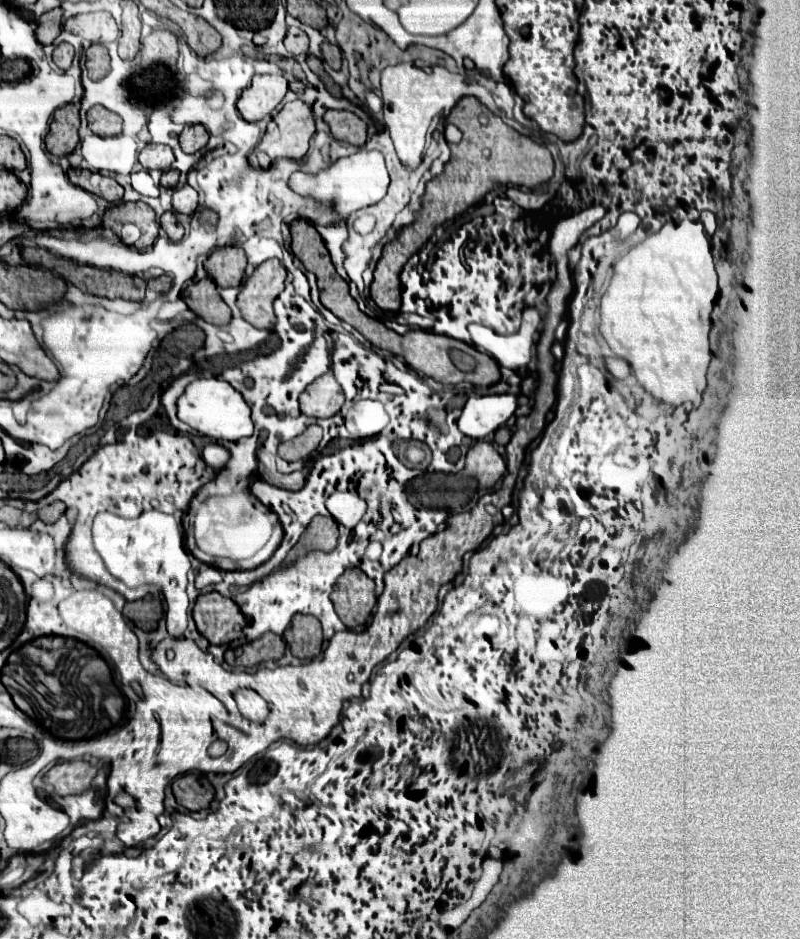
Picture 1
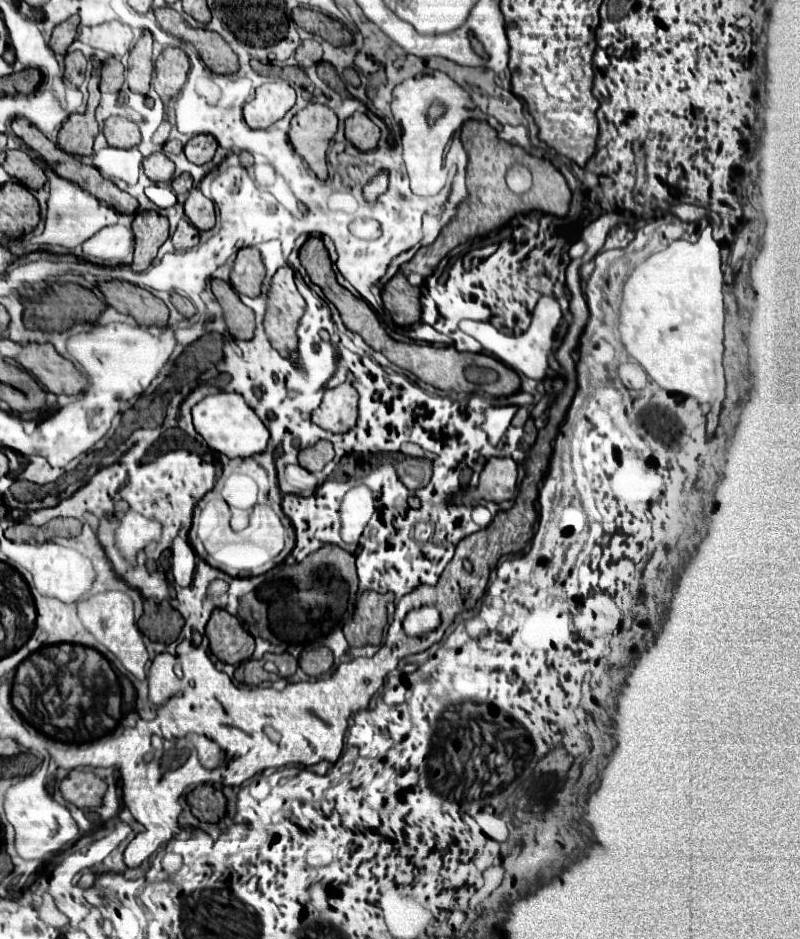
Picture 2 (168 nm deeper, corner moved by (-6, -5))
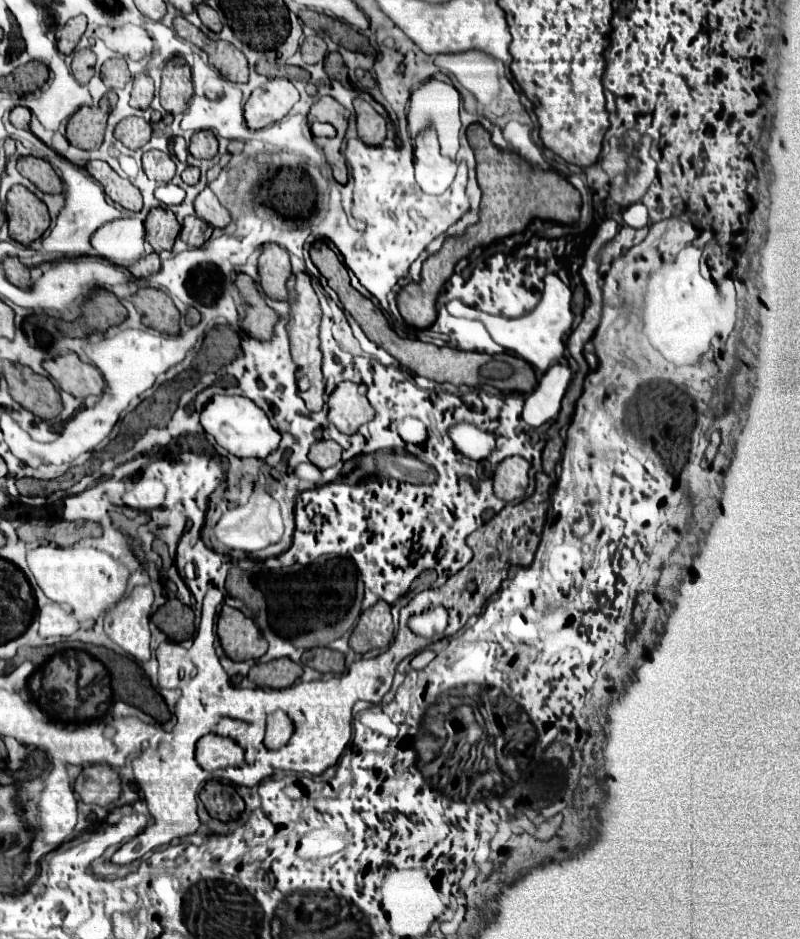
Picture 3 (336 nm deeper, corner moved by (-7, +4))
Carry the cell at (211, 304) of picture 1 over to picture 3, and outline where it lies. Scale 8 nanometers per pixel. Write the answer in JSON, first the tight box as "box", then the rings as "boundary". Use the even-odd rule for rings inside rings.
{"box":[234,273,278,341],"boundary":[[[238,273],[234,285],[236,285],[236,289],[238,289],[238,293],[240,293],[242,301],[244,301],[244,311],[246,311],[246,315],[242,319],[244,333],[248,337],[254,337],[254,339],[260,339],[260,341],[270,339],[272,327],[278,321],[276,311],[272,311],[264,303],[264,297],[260,297],[260,293],[258,293],[256,281],[250,279],[248,275]]]}

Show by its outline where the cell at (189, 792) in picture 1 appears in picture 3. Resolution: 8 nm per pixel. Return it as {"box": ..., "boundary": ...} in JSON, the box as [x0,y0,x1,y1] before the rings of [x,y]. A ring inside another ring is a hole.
{"box":[200,781,244,821],"boundary":[[[206,781],[204,789],[200,791],[200,801],[204,803],[210,817],[220,821],[232,821],[238,819],[238,815],[244,809],[242,797],[236,793],[236,787],[222,781]]]}

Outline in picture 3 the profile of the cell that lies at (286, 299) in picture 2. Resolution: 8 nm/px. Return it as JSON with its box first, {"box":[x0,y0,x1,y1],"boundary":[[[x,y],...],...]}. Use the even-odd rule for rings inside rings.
{"box":[286,273,324,411],"boundary":[[[296,273],[294,275],[296,279],[296,287],[294,287],[294,301],[290,305],[290,319],[286,323],[286,331],[288,331],[288,339],[290,339],[290,349],[292,349],[292,359],[294,363],[298,365],[298,371],[296,371],[296,377],[308,377],[310,381],[310,389],[300,393],[300,397],[304,399],[306,407],[310,411],[320,411],[324,407],[324,377],[322,377],[322,371],[320,371],[320,363],[322,363],[322,357],[320,357],[320,349],[318,349],[318,327],[320,327],[320,317],[322,317],[322,311],[320,311],[320,305],[318,305],[318,297],[310,285],[310,277],[306,273]]]}

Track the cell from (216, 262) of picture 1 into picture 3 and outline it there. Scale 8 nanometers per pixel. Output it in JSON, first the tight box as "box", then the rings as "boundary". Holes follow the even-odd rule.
{"box":[258,243,290,299],"boundary":[[[276,243],[262,245],[258,257],[258,287],[272,299],[286,299],[286,277],[290,277],[288,253]]]}

